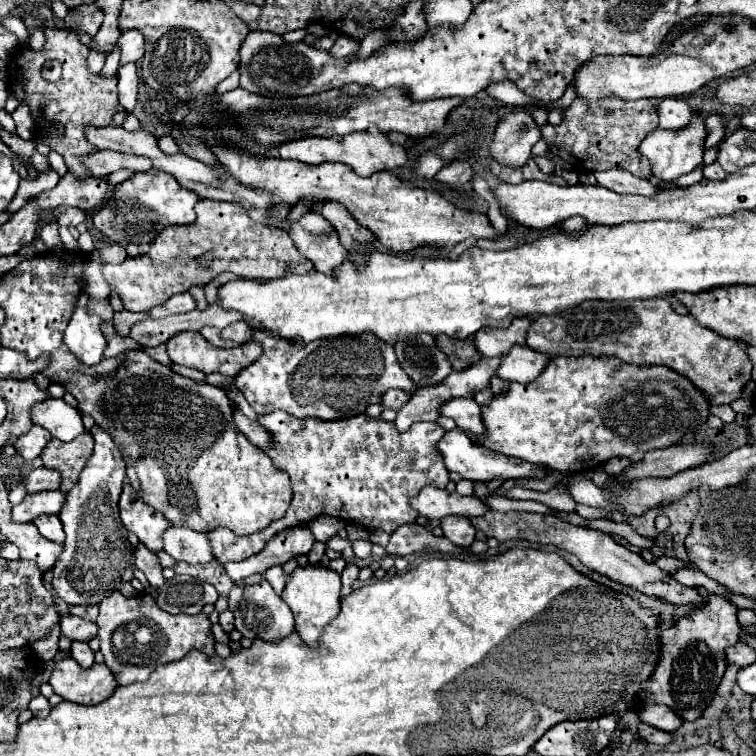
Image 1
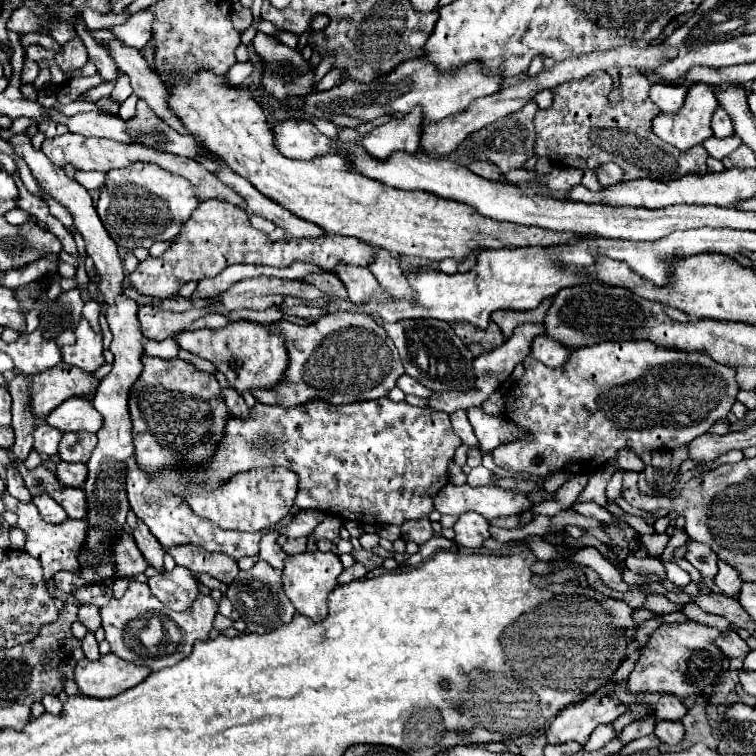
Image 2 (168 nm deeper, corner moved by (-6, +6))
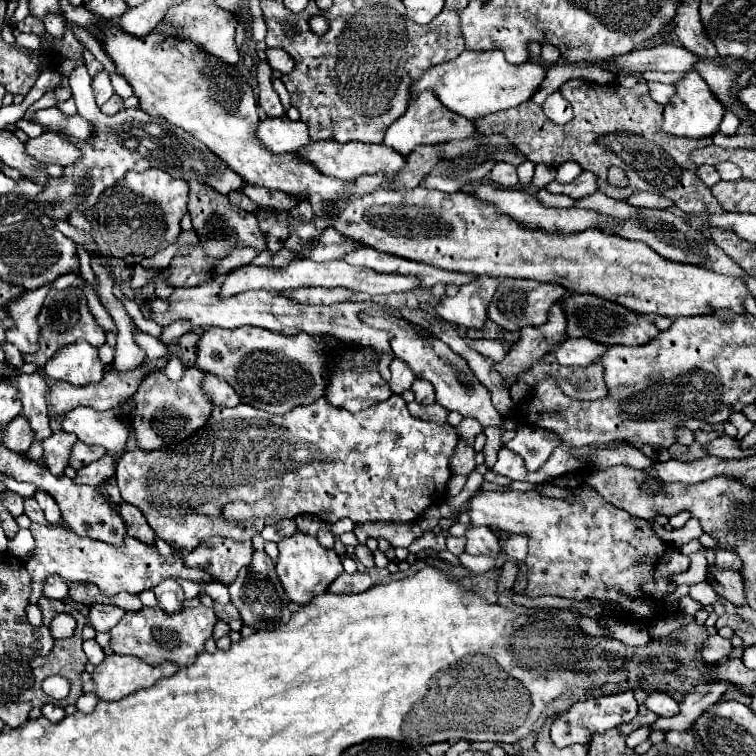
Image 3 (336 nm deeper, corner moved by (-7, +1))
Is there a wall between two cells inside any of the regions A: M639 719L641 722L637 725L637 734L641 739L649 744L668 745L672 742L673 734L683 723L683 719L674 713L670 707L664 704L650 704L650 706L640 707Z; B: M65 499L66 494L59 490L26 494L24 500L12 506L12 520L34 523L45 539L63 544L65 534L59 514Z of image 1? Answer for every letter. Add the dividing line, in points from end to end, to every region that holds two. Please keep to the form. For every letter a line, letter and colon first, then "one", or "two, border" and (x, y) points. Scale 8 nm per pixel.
A: two, border (640, 722), (661, 728), (672, 734)
B: two, border (58, 515), (42, 513), (30, 521)

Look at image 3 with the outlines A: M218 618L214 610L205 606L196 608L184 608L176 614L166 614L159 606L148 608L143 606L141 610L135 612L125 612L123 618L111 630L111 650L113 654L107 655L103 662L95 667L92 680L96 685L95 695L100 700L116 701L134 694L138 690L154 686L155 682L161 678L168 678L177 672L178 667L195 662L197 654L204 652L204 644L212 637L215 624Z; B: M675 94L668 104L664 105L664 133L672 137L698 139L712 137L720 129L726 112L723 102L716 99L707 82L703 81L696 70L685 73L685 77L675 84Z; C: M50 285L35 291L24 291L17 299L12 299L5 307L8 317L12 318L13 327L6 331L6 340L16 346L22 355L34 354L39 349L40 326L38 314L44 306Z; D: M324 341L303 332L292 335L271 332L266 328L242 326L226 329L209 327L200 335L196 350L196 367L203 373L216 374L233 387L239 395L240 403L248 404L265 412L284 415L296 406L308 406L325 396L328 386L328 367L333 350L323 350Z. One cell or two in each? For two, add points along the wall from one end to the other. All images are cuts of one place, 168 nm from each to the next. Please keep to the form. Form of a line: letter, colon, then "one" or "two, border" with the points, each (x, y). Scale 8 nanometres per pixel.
A: two, border (113, 653), (134, 655), (153, 664), (170, 660), (178, 666)
B: one
C: one
D: one

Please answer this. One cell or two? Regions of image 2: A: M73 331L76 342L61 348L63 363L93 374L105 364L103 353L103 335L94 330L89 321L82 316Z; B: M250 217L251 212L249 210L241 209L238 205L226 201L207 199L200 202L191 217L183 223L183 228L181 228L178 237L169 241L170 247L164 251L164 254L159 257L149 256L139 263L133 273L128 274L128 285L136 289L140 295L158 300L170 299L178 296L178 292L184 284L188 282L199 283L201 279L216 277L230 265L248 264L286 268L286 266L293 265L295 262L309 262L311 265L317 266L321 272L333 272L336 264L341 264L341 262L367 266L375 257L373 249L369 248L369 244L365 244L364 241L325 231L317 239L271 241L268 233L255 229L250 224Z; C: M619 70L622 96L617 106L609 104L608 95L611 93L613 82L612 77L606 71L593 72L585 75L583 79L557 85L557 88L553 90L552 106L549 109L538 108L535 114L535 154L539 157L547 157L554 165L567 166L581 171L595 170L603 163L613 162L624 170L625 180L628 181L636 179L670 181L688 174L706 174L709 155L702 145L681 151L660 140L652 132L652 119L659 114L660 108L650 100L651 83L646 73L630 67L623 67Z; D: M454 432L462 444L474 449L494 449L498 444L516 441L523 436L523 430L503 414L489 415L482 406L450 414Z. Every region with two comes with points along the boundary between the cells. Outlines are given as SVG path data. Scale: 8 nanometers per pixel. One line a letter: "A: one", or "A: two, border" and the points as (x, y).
A: one
B: one
C: one
D: two, border (467, 410), (466, 416), (477, 439), (479, 448)

